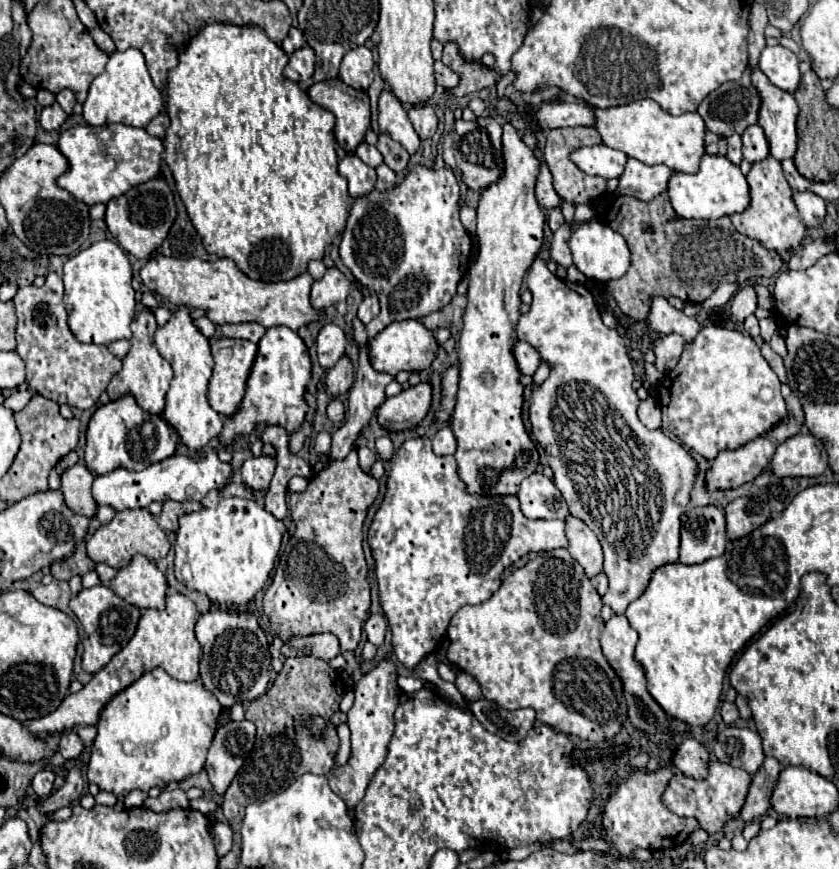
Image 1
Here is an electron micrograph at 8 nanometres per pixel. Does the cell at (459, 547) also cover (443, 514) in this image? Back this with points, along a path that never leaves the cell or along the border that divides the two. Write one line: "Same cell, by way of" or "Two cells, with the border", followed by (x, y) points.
Same cell, by way of (454, 541)

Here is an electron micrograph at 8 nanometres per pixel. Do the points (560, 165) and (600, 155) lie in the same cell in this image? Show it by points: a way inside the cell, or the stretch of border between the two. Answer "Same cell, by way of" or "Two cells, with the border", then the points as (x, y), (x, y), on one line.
Two cells, with the border (602, 143), (577, 148), (577, 150), (570, 153), (570, 159), (585, 174), (589, 176), (602, 176), (607, 181)

